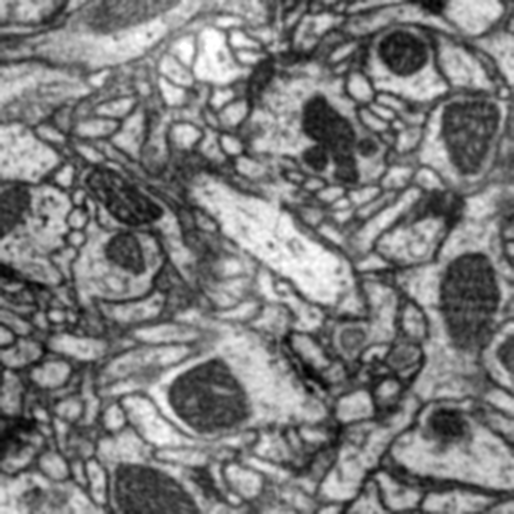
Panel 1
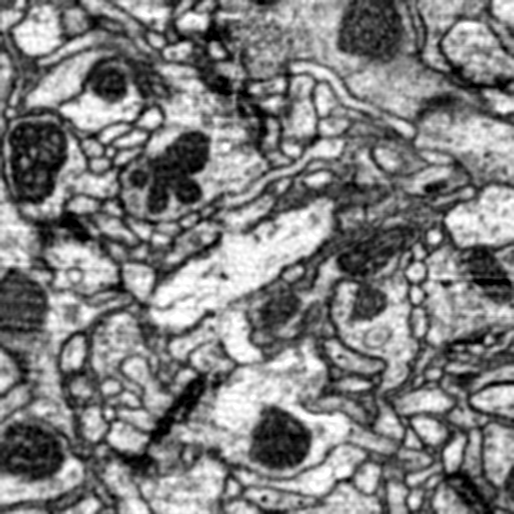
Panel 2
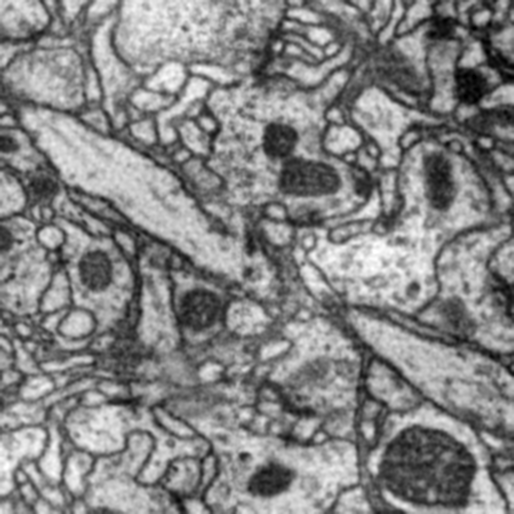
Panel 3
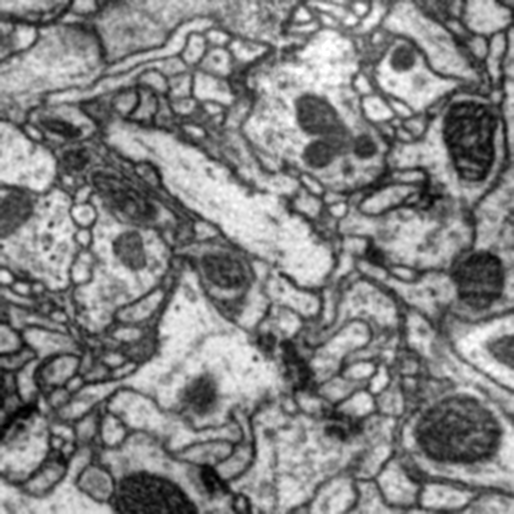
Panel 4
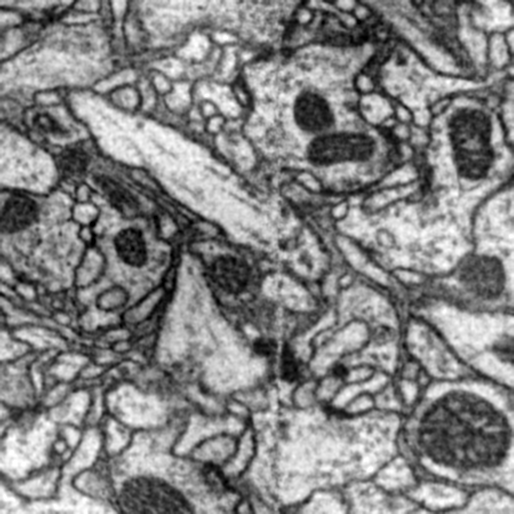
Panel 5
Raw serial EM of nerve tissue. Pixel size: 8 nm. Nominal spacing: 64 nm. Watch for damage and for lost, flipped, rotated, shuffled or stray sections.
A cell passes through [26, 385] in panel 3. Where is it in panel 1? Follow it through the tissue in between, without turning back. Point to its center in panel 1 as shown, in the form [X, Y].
[53, 375]

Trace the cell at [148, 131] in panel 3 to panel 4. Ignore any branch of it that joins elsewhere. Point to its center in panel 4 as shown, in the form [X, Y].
[180, 86]

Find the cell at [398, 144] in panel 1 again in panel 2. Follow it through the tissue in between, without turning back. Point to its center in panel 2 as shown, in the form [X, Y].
[100, 166]

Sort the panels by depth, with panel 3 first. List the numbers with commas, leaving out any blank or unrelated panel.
3, 5, 4, 2, 1

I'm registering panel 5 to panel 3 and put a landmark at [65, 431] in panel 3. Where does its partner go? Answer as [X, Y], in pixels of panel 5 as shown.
[104, 405]

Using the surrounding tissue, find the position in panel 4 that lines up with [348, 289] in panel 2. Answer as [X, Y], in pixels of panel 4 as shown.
[148, 239]

